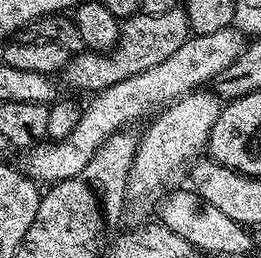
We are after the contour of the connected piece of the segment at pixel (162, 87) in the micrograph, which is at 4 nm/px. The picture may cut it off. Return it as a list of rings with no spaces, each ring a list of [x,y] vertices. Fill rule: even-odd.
[[[227,28],[213,32],[210,35],[193,33],[182,44],[182,48],[177,48],[169,58],[162,60],[162,64],[154,64],[154,68],[146,68],[146,72],[138,72],[126,80],[118,80],[118,84],[110,84],[110,88],[93,93],[91,95],[92,103],[89,106],[85,105],[81,109],[80,119],[77,126],[74,127],[74,132],[70,132],[70,136],[65,138],[45,140],[31,147],[27,151],[28,159],[22,163],[23,169],[29,178],[40,184],[61,182],[70,176],[78,176],[78,172],[82,172],[82,168],[86,168],[86,164],[90,164],[90,156],[94,156],[94,152],[98,152],[100,145],[111,134],[118,134],[121,130],[131,127],[133,125],[131,122],[136,122],[139,118],[145,117],[144,119],[147,119],[153,112],[168,106],[185,94],[199,91],[207,85],[206,82],[211,83],[217,75],[228,68],[244,51],[245,45],[245,35],[235,28]]]

